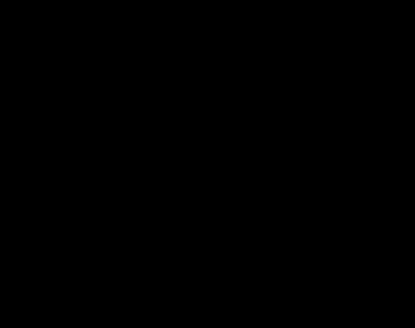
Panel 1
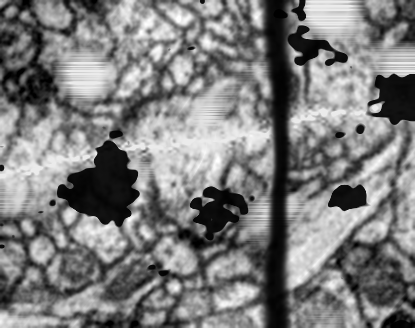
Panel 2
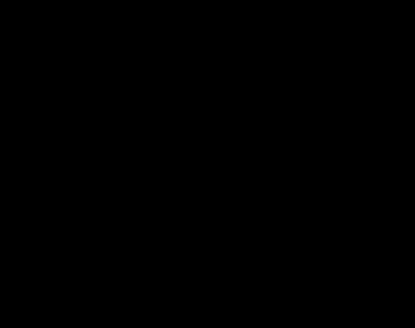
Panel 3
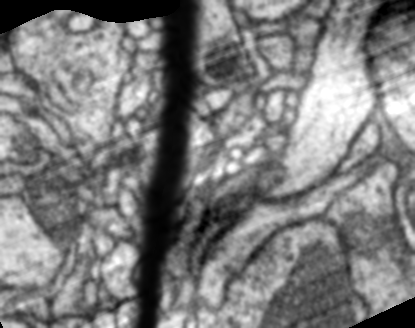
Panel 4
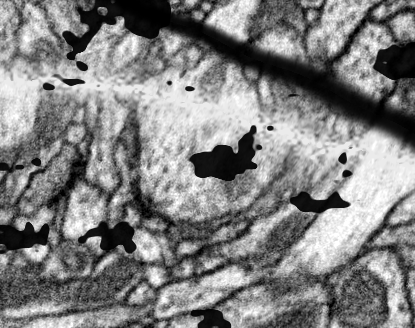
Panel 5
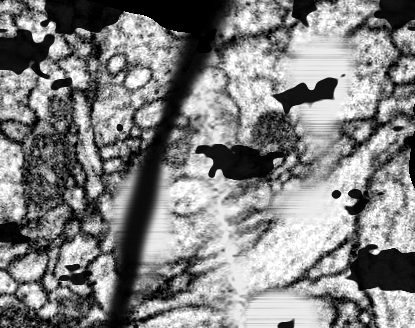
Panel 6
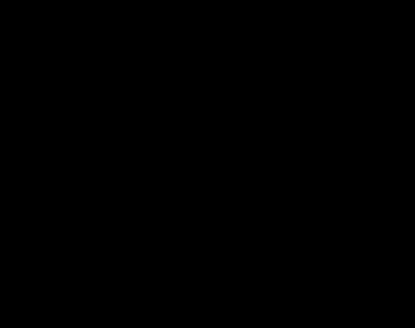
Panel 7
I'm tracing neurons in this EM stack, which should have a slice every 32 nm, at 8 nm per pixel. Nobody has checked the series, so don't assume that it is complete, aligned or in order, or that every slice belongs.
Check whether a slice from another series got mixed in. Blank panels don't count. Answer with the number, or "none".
none

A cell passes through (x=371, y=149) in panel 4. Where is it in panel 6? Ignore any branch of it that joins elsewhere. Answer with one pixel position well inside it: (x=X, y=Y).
(x=338, y=262)

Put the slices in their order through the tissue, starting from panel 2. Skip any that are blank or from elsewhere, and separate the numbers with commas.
2, 5, 6, 4

